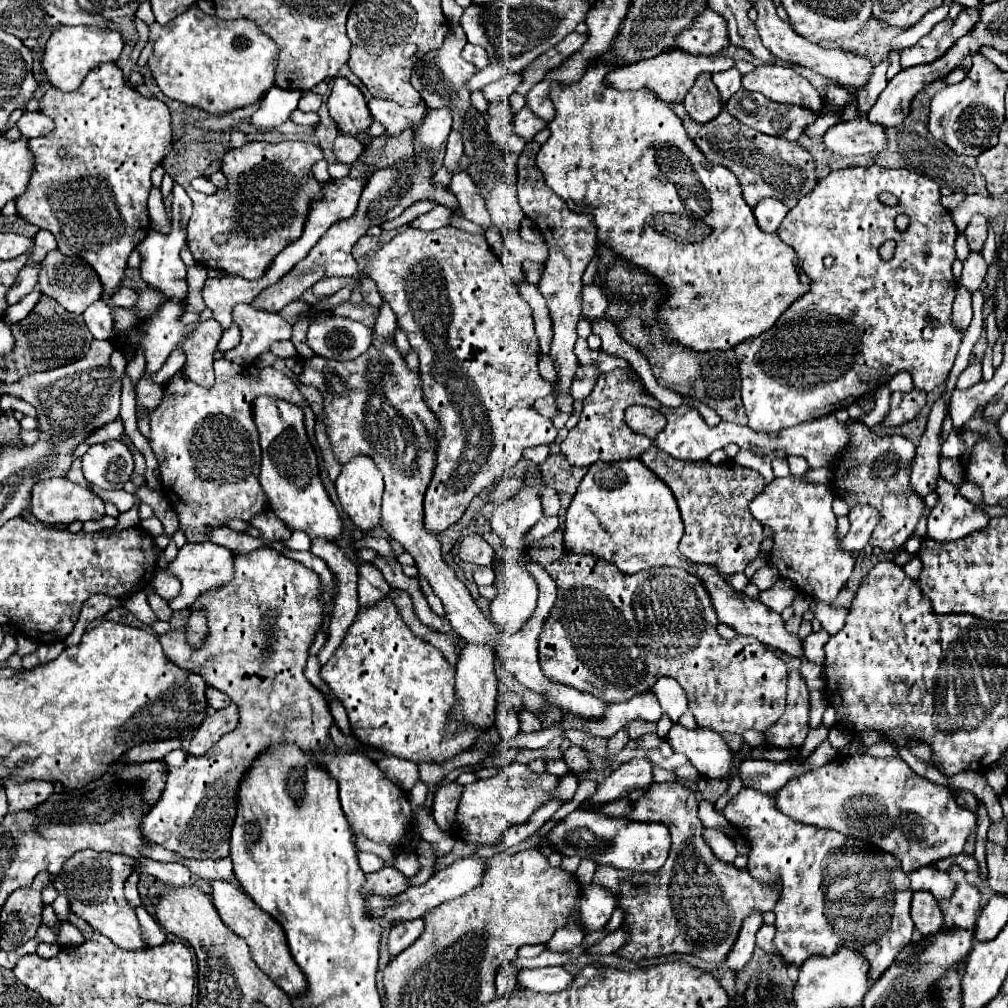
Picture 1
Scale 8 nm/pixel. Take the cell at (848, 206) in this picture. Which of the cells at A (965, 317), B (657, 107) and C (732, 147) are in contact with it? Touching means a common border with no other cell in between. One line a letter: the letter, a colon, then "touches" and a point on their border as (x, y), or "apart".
A: touches (951, 312)
B: touches (793, 301)
C: touches (810, 190)

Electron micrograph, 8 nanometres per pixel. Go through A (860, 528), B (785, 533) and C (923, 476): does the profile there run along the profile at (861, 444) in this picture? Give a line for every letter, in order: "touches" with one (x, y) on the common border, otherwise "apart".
A: touches (877, 512)
B: touches (831, 490)
C: touches (910, 474)

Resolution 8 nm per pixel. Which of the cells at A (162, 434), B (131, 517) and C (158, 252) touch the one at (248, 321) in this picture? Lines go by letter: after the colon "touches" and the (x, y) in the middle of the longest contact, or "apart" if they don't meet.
A: touches (237, 363)
B: apart
C: apart

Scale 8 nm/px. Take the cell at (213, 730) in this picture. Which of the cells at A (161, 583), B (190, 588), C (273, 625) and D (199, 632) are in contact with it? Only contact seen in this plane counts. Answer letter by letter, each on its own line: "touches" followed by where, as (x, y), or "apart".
A: apart
B: apart
C: touches (224, 734)
D: apart

